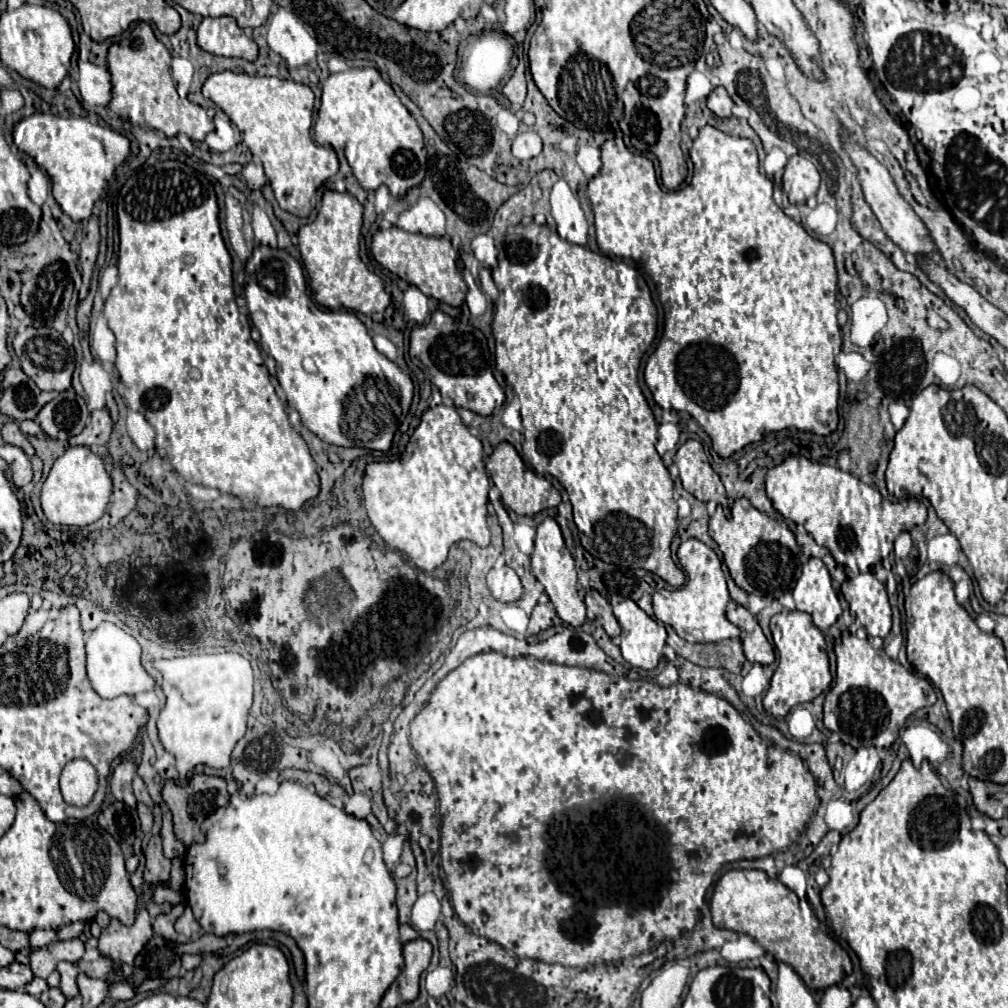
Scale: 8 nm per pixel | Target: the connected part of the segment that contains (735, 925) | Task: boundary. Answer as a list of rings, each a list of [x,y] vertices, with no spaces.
[[[728,871],[716,883],[710,911],[716,927],[746,933],[756,939],[776,961],[792,965],[808,989],[822,991],[830,985],[840,983],[846,975],[852,973],[850,955],[842,949],[838,941],[834,941],[832,937],[828,937],[827,932],[821,930],[807,899],[800,899],[794,891],[784,887],[778,879],[768,877],[764,871]]]

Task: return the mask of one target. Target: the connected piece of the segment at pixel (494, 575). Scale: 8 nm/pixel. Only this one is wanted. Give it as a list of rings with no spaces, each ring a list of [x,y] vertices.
[[[494,567],[488,573],[486,581],[488,581],[488,589],[498,601],[518,601],[522,597],[520,577],[510,567],[502,567],[502,569]]]

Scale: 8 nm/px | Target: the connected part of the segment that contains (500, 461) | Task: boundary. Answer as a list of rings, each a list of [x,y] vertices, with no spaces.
[[[500,443],[494,453],[488,457],[486,461],[486,469],[490,471],[490,477],[494,481],[494,485],[500,489],[502,493],[502,501],[508,509],[512,509],[516,515],[528,515],[534,517],[536,513],[556,507],[560,503],[560,493],[552,487],[550,481],[546,481],[544,477],[538,477],[532,469],[528,469],[524,465],[524,461],[520,459],[520,455],[516,453],[516,449],[510,443]]]

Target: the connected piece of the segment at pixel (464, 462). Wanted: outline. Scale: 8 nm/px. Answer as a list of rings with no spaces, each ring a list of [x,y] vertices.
[[[442,403],[424,411],[424,417],[420,419],[420,425],[412,433],[410,443],[406,445],[400,459],[368,463],[362,483],[364,505],[370,523],[376,527],[380,537],[390,547],[404,551],[420,569],[426,571],[440,567],[446,561],[450,547],[462,539],[470,539],[480,547],[490,543],[490,529],[486,523],[488,491],[490,479],[484,469],[484,451],[480,439],[462,425],[456,407]]]

